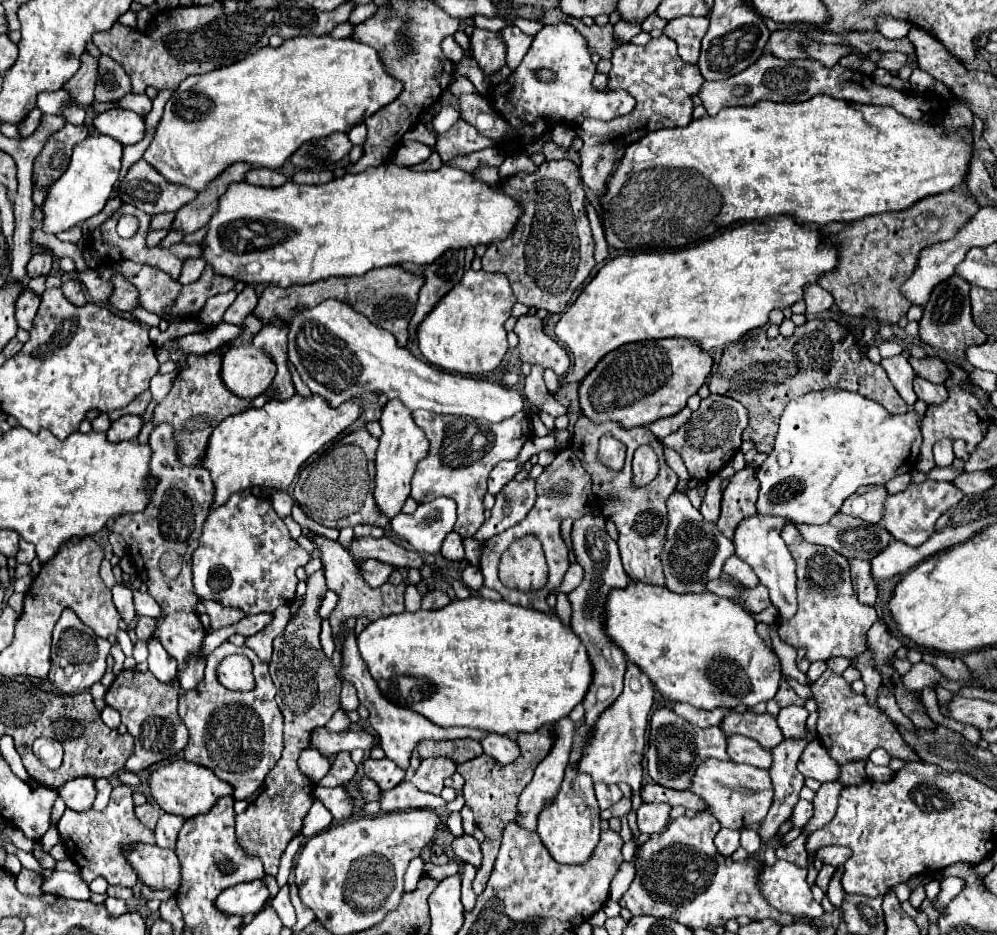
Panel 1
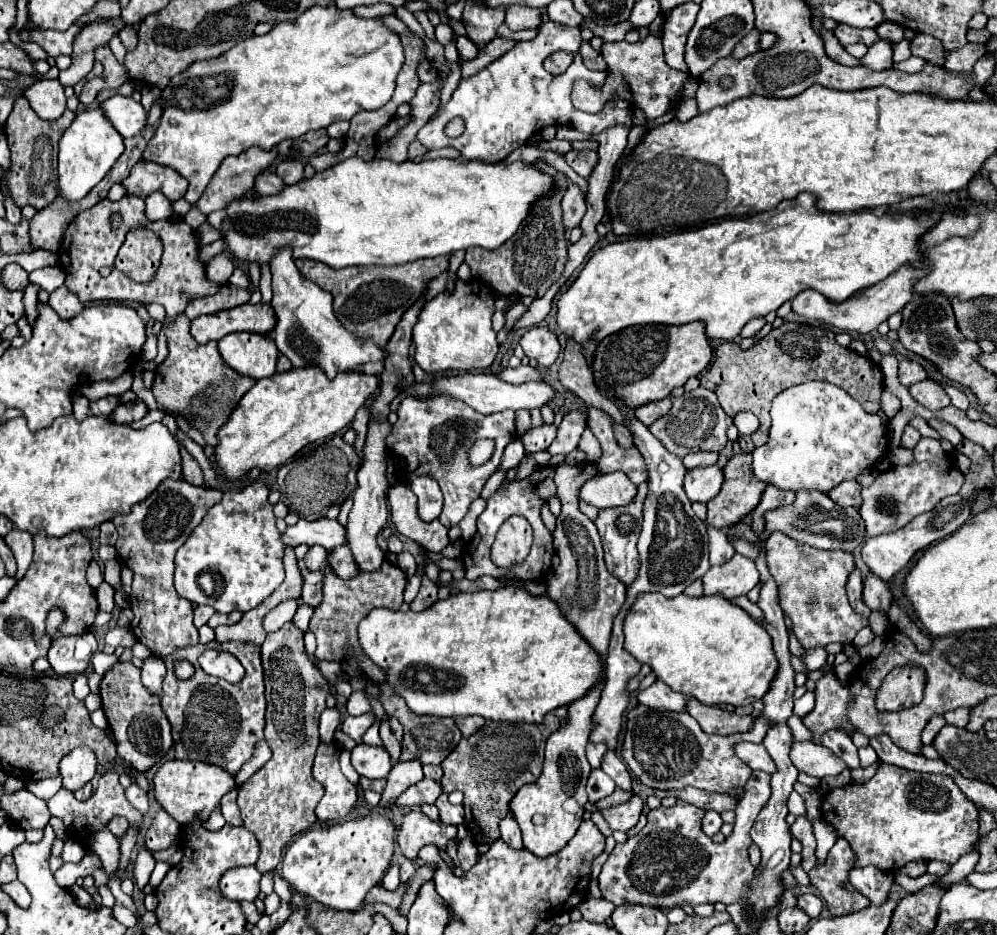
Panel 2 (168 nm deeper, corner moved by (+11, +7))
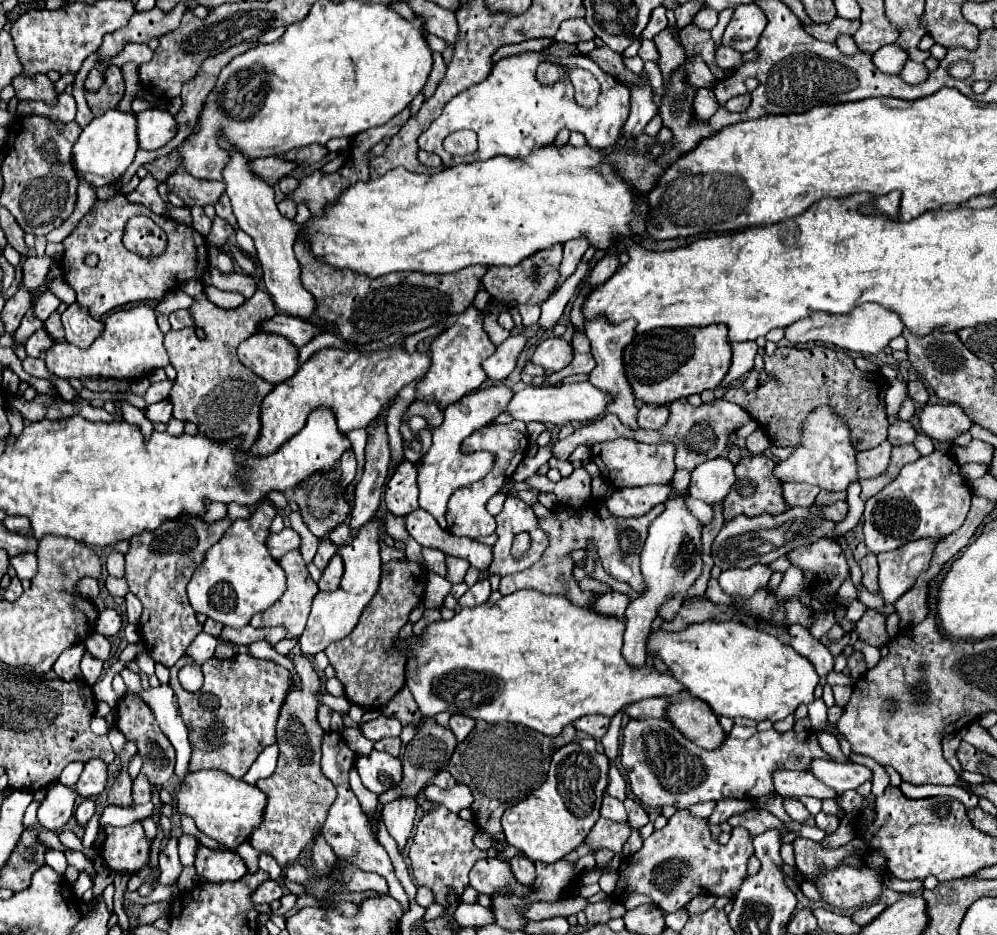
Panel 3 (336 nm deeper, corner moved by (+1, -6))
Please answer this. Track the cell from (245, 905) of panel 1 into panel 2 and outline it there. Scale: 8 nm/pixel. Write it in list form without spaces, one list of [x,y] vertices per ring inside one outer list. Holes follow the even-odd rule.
[[[256,865],[234,867],[224,873],[220,889],[232,901],[254,901],[260,893],[260,879],[262,873],[256,869]]]

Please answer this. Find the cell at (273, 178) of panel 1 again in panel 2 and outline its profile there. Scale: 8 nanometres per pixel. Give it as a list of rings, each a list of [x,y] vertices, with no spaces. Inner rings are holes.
[[[260,173],[256,177],[256,191],[260,191],[262,195],[278,195],[284,189],[282,179],[278,179],[276,173]]]

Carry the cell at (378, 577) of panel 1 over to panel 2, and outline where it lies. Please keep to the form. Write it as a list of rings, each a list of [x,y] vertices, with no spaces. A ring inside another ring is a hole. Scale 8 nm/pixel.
[[[342,545],[342,547],[334,547],[334,551],[328,553],[328,567],[340,577],[340,579],[352,579],[358,573],[358,567],[354,563],[352,551]]]

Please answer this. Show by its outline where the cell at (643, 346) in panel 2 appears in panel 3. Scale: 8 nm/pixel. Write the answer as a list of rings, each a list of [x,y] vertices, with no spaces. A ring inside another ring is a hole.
[[[712,324],[706,328],[658,328],[636,334],[624,348],[624,370],[634,398],[648,406],[668,406],[678,398],[714,390],[730,368],[732,352],[726,332],[728,328],[722,324]]]

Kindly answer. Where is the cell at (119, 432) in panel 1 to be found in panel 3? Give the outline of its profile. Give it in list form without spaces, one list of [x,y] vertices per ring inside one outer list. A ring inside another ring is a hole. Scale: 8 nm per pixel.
[[[162,400],[162,402],[156,402],[152,406],[148,406],[144,410],[146,418],[156,424],[156,422],[162,422],[162,424],[168,424],[168,420],[172,418],[172,402],[170,400]]]

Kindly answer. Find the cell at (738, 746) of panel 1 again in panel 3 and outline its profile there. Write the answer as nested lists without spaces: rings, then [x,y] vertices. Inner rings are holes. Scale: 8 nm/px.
[[[776,770],[772,774],[774,788],[782,796],[814,796],[818,800],[834,798],[836,790],[828,788],[826,784],[820,784],[810,772],[790,772],[790,770]]]

